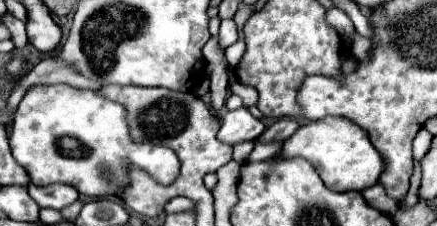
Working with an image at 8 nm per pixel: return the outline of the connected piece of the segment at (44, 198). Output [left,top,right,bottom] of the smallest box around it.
[29,184,79,210]

